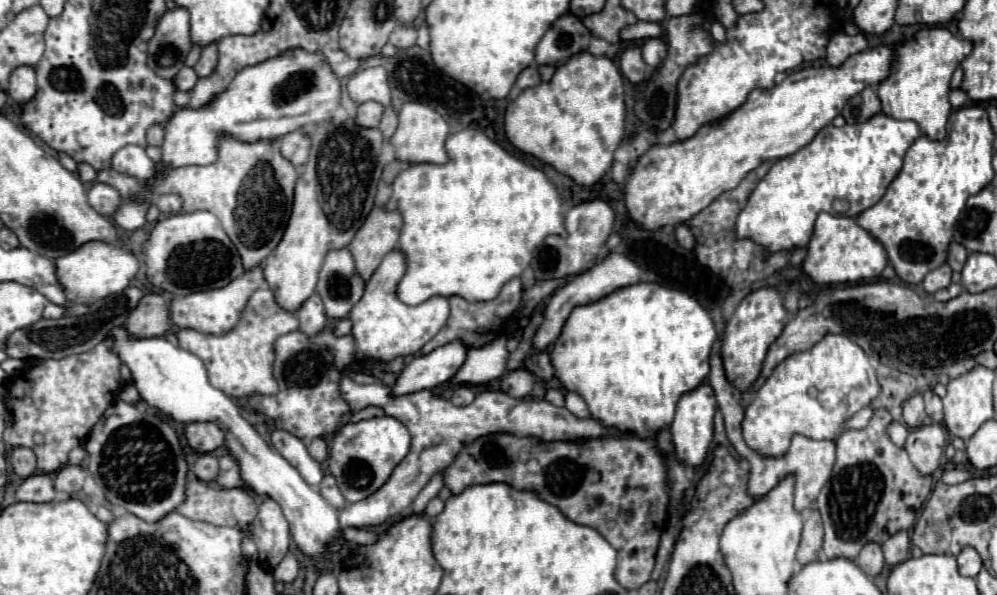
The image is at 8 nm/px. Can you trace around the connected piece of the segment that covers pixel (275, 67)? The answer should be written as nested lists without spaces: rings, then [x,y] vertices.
[[[289,48],[259,64],[237,72],[227,90],[215,94],[201,108],[181,108],[165,126],[163,164],[189,166],[213,164],[219,156],[217,144],[229,136],[239,142],[279,140],[289,132],[325,122],[341,104],[341,80],[333,74],[323,52]]]

